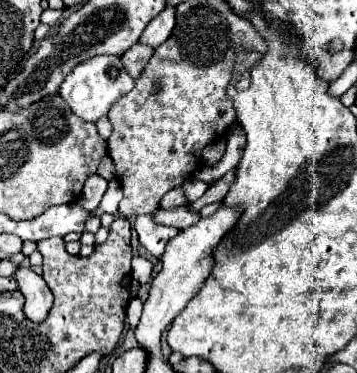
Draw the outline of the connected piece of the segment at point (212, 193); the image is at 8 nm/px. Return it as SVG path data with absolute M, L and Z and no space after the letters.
M232 170L232 172L228 172L228 174L224 174L216 184L212 184L212 186L206 190L206 194L204 194L202 198L198 198L196 202L190 202L192 210L200 212L200 210L202 210L202 206L222 200L222 198L224 198L224 194L228 192L228 186L232 184L232 180L234 180L234 170Z

